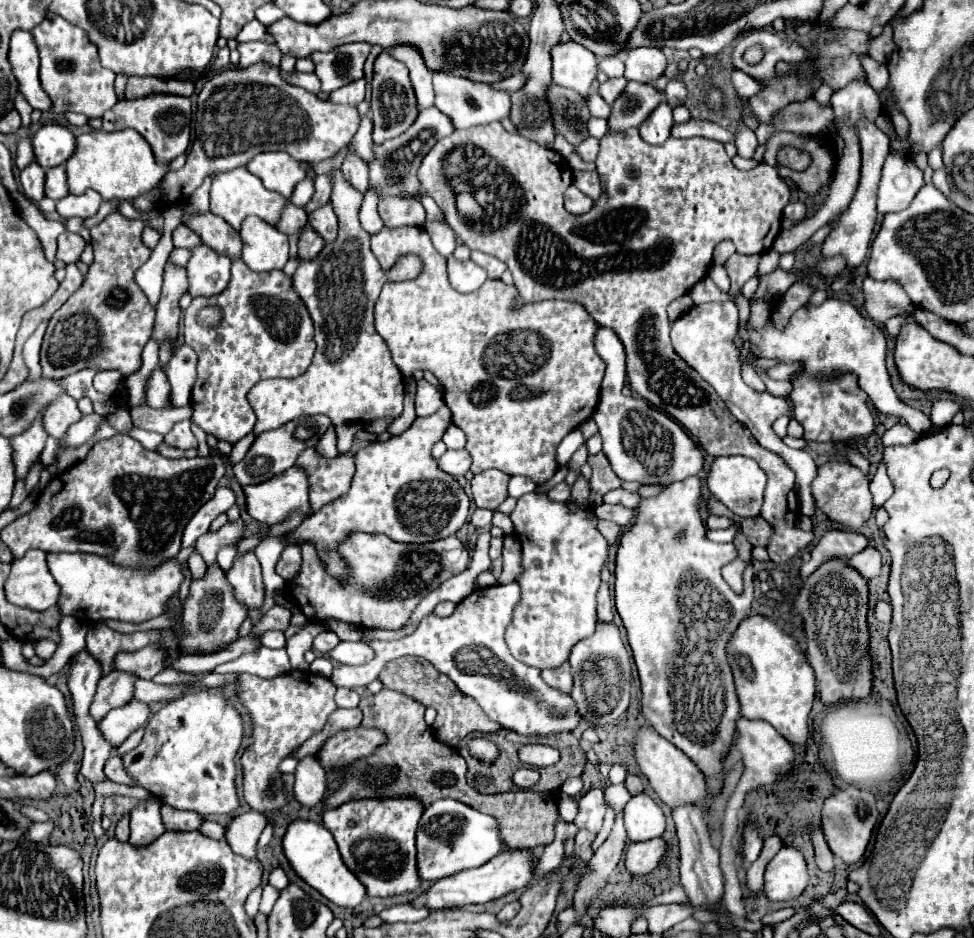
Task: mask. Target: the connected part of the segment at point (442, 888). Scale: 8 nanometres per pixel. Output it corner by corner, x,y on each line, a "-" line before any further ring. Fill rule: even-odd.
504,850
480,868
464,870
460,874
434,882
432,888
426,894
422,894
418,900
414,900
412,904
428,906
430,910
454,908
454,906
460,908
460,906
468,906
468,904
486,904
486,902
502,898
510,892
524,890
530,884
530,880
534,878
536,862
538,862
538,858
536,858
534,850

